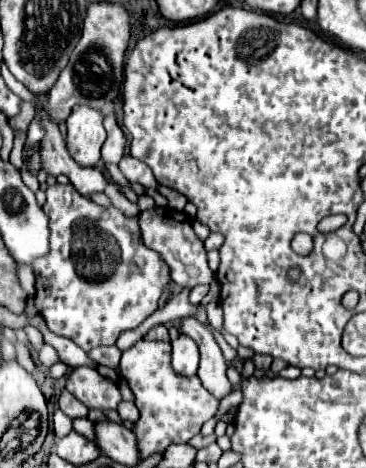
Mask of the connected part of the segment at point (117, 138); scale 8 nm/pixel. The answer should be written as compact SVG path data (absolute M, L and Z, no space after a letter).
M113 114L105 116L105 130L107 130L107 140L101 150L101 160L103 160L103 164L119 164L119 160L125 152L125 134L117 126Z

